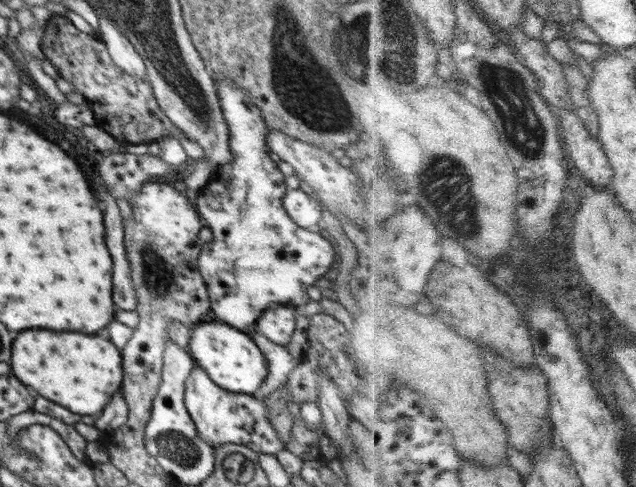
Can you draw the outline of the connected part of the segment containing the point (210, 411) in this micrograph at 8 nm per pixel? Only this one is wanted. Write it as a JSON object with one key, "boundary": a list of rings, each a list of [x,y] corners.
{"boundary":[[[197,365],[185,381],[184,403],[195,430],[205,442],[217,448],[222,444],[242,444],[258,453],[275,455],[285,444],[273,429],[265,403],[255,395],[232,393],[222,389]]]}

